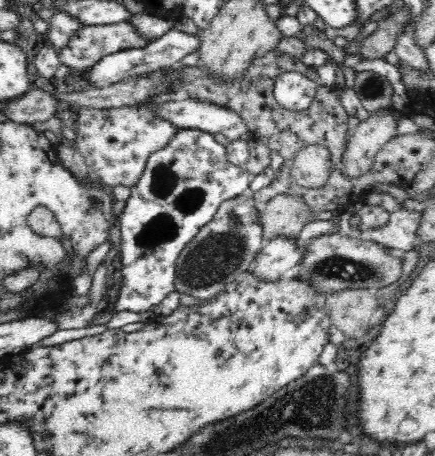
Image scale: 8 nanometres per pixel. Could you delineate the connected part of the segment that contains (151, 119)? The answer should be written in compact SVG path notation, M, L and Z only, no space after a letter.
M149 94L143 102L110 108L89 108L70 105L76 127L76 147L89 167L90 177L103 186L131 187L139 181L149 155L167 146L180 130L173 122L159 116L155 95Z

